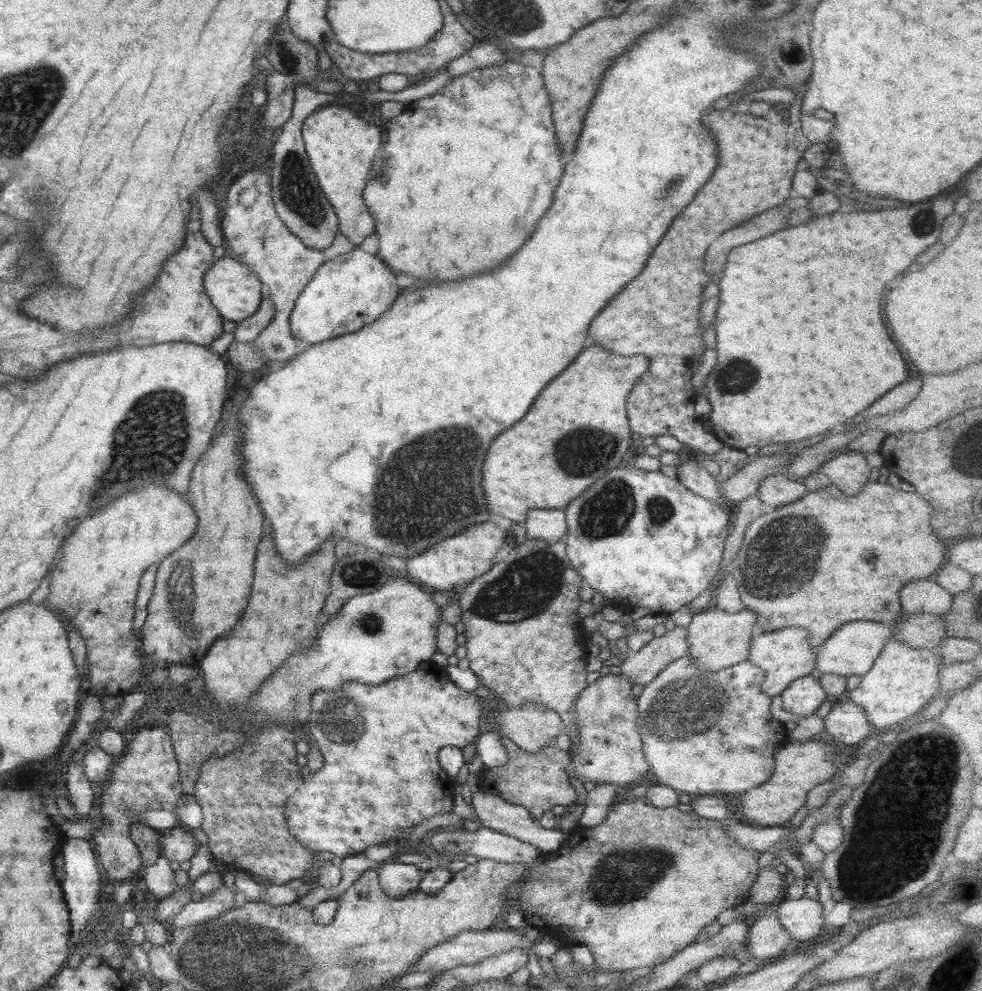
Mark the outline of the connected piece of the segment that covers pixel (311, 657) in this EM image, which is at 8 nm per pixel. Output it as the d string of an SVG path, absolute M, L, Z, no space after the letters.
M392 575L374 592L358 595L348 599L340 612L323 618L319 624L319 636L311 646L303 646L297 654L293 654L285 664L277 668L270 680L256 692L247 709L257 720L282 721L284 718L296 718L298 696L310 696L314 692L337 689L348 681L358 681L369 685L379 685L387 680L404 676L425 660L430 660L437 652L437 626L441 623L441 607L432 599L431 591L424 592L418 585L408 581L406 575Z

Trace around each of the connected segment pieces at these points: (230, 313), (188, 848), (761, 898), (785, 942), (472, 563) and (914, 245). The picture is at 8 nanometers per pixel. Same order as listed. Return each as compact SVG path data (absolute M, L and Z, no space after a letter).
M224 256L215 261L214 265L210 266L210 269L204 273L202 284L213 306L220 312L220 316L224 320L237 324L258 310L265 291L257 276L245 265L233 260L233 256L228 258Z
M172 828L158 830L160 834L159 843L161 849L159 854L168 860L182 862L189 860L196 854L200 842L195 838L194 833L189 828Z
M767 865L757 875L757 880L749 888L747 901L755 905L775 904L784 896L785 880L776 871L776 866Z
M763 912L749 927L746 943L742 948L748 950L752 960L762 962L762 958L778 959L793 948L794 942L786 932L776 914Z
M487 520L470 525L464 532L456 533L427 548L421 554L406 558L406 575L410 575L424 584L428 584L431 591L453 594L458 592L458 584L474 580L488 572L493 566L492 560L496 552L507 542L504 532L495 522Z
M943 194L926 201L912 203L909 208L900 208L900 232L896 232L896 240L900 240L900 256L876 256L876 252L868 252L868 236L872 236L872 224L868 224L868 216L864 216L864 212L849 212L848 216L824 216L824 220L812 220L812 224L804 224L804 228L786 228L784 232L776 232L752 244L744 244L740 248L730 250L724 276L720 276L722 292L720 292L720 306L716 312L716 322L714 322L716 342L718 342L716 344L718 364L708 376L703 389L712 407L712 412L709 414L712 433L723 445L743 450L747 446L762 448L768 444L791 443L816 436L820 432L834 428L834 424L838 422L846 422L848 418L854 418L858 412L862 412L862 408L868 408L872 402L876 402L880 396L890 392L894 386L906 382L908 370L900 356L900 350L890 340L886 326L882 322L880 298L886 284L894 280L900 272L908 270L908 266L916 260L916 256L922 254L926 246L938 240L940 224L948 215L954 213L954 199L954 195Z

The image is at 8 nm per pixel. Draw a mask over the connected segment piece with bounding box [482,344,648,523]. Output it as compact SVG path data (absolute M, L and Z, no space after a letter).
M598 344L588 350L584 348L560 378L554 378L540 392L520 424L514 424L492 442L482 470L482 486L490 512L519 523L525 522L527 512L533 508L564 511L568 502L590 488L604 472L616 468L632 442L626 418L626 398L646 370L648 360L644 356L614 356Z

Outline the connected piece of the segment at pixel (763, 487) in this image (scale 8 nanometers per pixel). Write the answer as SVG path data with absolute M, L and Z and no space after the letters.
M780 474L766 477L761 482L757 495L765 505L776 508L796 502L807 491L801 480L794 480Z

